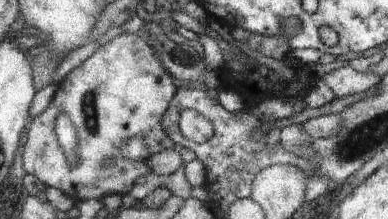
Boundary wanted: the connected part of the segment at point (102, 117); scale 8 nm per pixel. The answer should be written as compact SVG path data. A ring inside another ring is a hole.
M120 34L104 46L100 46L90 58L86 58L78 68L70 72L62 82L58 83L58 90L54 92L54 98L48 108L39 116L32 118L31 125L27 128L24 138L23 166L25 172L36 176L45 187L60 190L65 196L76 201L101 200L104 196L114 194L116 196L128 195L134 188L134 182L150 171L148 160L164 149L172 149L175 143L166 136L161 128L163 115L167 113L172 102L172 96L176 92L172 78L166 74L162 64L156 60L152 48L138 35ZM59 114L66 114L72 124L78 130L78 148L76 154L80 161L76 168L70 168L63 149L57 142L55 123ZM138 136L146 140L148 155L146 160L130 162L124 156L120 156L120 144L122 140Z

